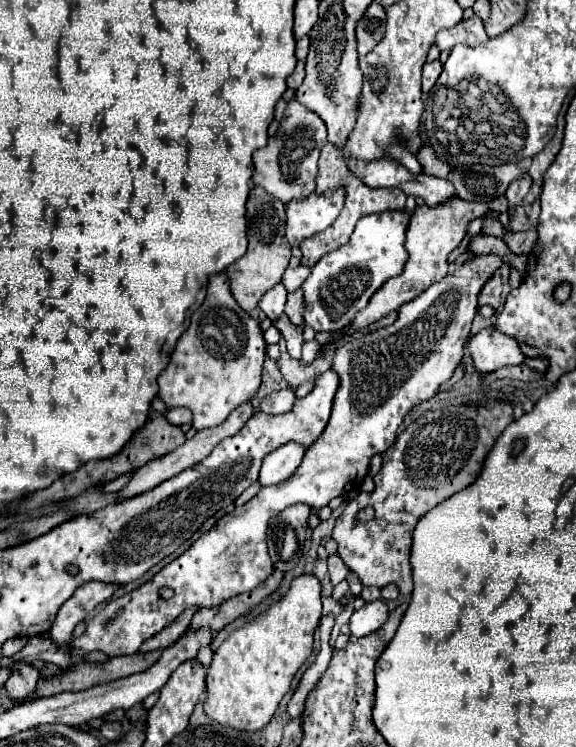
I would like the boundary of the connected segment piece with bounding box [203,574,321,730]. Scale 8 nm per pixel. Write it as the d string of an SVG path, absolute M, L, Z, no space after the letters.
M315 574L295 576L287 594L263 614L227 636L207 668L205 712L215 722L241 730L259 730L277 710L301 664L313 650L313 632L321 620L321 584Z

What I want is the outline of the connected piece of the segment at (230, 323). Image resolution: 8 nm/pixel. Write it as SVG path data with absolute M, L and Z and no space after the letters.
M225 272L213 274L209 276L207 294L199 312L195 310L191 314L191 322L177 340L171 362L157 378L157 396L165 402L167 410L179 406L189 408L193 412L193 426L197 430L217 426L237 406L249 402L257 394L261 386L265 348L267 346L259 324L237 306Z

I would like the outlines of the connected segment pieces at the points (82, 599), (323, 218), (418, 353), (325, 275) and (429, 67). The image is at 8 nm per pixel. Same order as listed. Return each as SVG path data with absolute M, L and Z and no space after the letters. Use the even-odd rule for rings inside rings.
M89 582L81 586L81 590L75 590L73 598L65 602L51 626L51 640L57 644L69 644L73 628L87 618L95 610L97 604L107 602L113 592L117 590L117 584L105 584L105 582Z
M345 188L327 190L323 194L309 194L287 204L285 236L291 246L299 246L307 236L329 228L339 216L345 202Z
M497 254L473 256L459 270L429 286L419 298L403 304L391 326L339 344L331 364L339 376L331 418L325 432L307 448L299 468L285 482L263 486L247 504L239 506L239 512L223 516L187 552L159 570L141 588L111 600L87 622L85 632L71 642L75 658L91 650L113 650L113 656L135 654L147 638L161 632L187 608L195 604L201 608L217 606L261 584L273 572L265 542L273 512L281 512L297 502L323 508L329 500L359 488L367 476L369 460L375 454L383 454L395 442L403 416L415 404L429 400L453 376L463 358L463 344L471 332L479 292L501 264L503 260ZM163 586L175 592L171 600L159 596Z
M405 210L379 212L365 216L357 222L351 240L325 254L313 268L309 278L303 282L301 290L305 296L303 322L315 332L341 330L349 326L359 310L369 304L369 298L385 284L385 280L403 272L407 262L405 232L411 214Z
M439 60L425 62L425 66L423 66L423 92L429 92L435 86L441 70L443 70L443 64Z

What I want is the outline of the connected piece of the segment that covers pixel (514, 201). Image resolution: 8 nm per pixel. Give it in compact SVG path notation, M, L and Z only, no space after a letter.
M523 174L521 178L513 180L513 182L509 184L507 192L505 192L505 196L507 196L507 200L509 200L509 206L511 206L511 208L519 206L521 200L523 200L523 196L529 192L529 188L531 188L531 176L529 176L529 174Z

